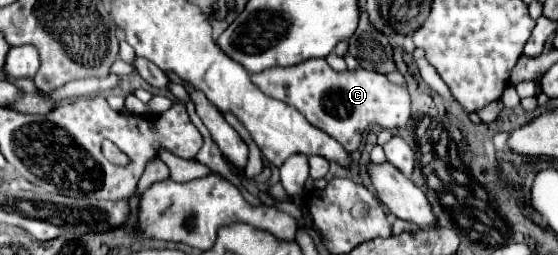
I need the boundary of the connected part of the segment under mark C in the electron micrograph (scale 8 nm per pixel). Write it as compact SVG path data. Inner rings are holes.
M309 59L297 67L275 67L261 73L253 73L251 81L273 99L279 99L295 107L317 129L331 135L347 151L355 151L361 145L363 133L369 125L381 125L385 129L403 127L411 117L411 101L407 87L393 85L385 75L375 71L333 71L325 59Z

